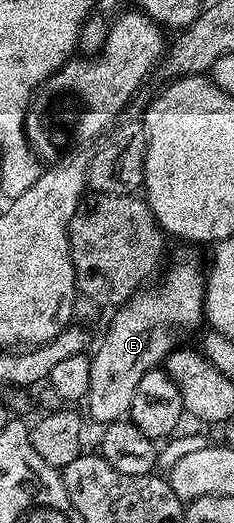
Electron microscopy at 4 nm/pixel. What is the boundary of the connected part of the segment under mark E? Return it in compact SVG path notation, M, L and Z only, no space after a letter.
M181 257L178 261L171 261L160 278L161 285L150 284L114 312L117 314L105 338L98 343L97 350L96 345L92 350L91 387L87 387L83 402L84 408L89 408L90 422L122 420L129 412L139 379L143 379L147 371L158 368L173 352L178 344L177 333L185 333L205 321L206 266L201 266L197 257Z

